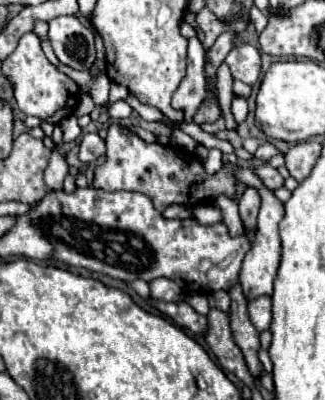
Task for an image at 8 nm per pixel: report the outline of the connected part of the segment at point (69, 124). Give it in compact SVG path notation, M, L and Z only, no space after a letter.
M75 115L65 117L65 119L59 123L59 127L63 129L63 143L69 143L69 141L73 141L75 137L81 135L81 127L79 127Z

